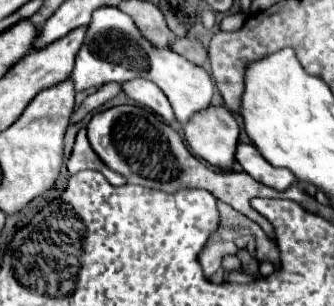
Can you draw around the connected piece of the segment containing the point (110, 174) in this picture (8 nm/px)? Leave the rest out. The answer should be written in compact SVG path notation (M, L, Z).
M80 129L80 131L78 131L74 151L72 151L70 159L68 159L68 171L70 171L70 173L78 173L78 171L82 171L82 169L96 169L96 171L100 171L100 173L108 179L108 183L112 183L112 185L124 185L124 183L126 183L126 179L122 179L122 175L118 175L116 171L108 169L108 167L102 163L102 159L94 153L94 149L92 149L90 143L88 143L86 129Z

